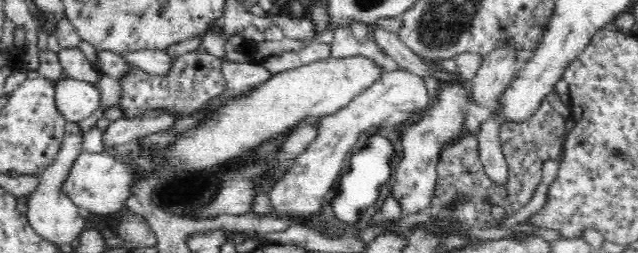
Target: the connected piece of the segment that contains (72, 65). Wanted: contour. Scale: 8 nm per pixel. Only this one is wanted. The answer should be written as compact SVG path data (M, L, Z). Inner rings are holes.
M78 48L61 49L58 52L60 65L63 67L64 77L75 81L85 81L97 85L101 72L85 58Z

